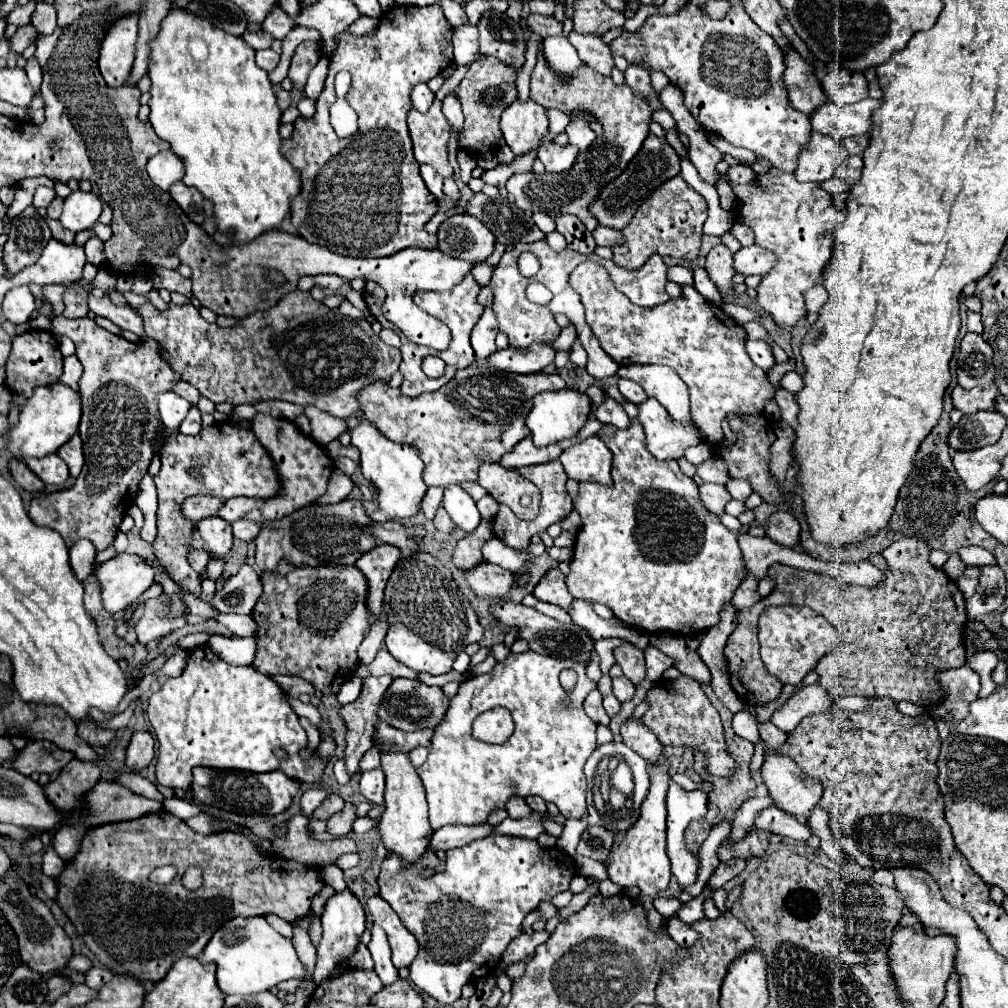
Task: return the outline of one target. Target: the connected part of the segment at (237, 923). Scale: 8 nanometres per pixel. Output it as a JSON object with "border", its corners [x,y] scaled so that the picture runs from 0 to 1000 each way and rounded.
{"border":[[[261,909],[257,911],[231,911],[223,915],[211,931],[205,935],[199,956],[213,954],[215,958],[215,978],[221,986],[255,986],[269,982],[277,974],[299,970],[301,958],[287,931],[273,925]]]}

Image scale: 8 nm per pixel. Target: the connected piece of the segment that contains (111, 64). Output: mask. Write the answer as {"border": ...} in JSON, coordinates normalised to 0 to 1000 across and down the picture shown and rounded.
{"border":[[[136,16],[118,18],[104,34],[98,50],[98,69],[110,87],[118,87],[126,81],[136,42]]]}

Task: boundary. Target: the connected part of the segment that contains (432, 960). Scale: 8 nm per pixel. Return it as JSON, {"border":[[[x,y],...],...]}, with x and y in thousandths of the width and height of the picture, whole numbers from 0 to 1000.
{"border":[[[487,827],[479,833],[467,835],[459,841],[449,841],[441,845],[441,865],[420,869],[422,861],[434,861],[436,851],[430,845],[422,845],[420,851],[408,861],[400,861],[396,849],[384,847],[378,865],[376,865],[376,889],[394,905],[398,915],[416,935],[416,946],[406,958],[410,976],[432,990],[436,996],[449,996],[457,990],[457,980],[463,974],[469,974],[475,960],[475,970],[491,964],[499,942],[509,931],[517,927],[519,911],[529,905],[535,895],[547,893],[551,887],[564,881],[566,871],[570,869],[570,855],[555,841],[537,841],[533,833],[517,829]]]}

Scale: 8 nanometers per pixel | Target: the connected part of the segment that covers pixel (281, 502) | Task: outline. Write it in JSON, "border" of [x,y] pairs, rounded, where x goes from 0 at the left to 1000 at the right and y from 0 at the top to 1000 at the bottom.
{"border":[[[255,411],[249,417],[249,427],[253,429],[259,442],[265,446],[269,456],[273,458],[273,466],[277,470],[279,486],[275,492],[267,496],[257,494],[229,494],[217,506],[217,512],[225,518],[233,518],[237,514],[251,516],[251,518],[265,518],[265,516],[279,516],[289,508],[314,498],[324,488],[324,478],[330,470],[330,456],[324,452],[318,440],[303,433],[291,419],[281,415],[271,415],[265,411]]]}

